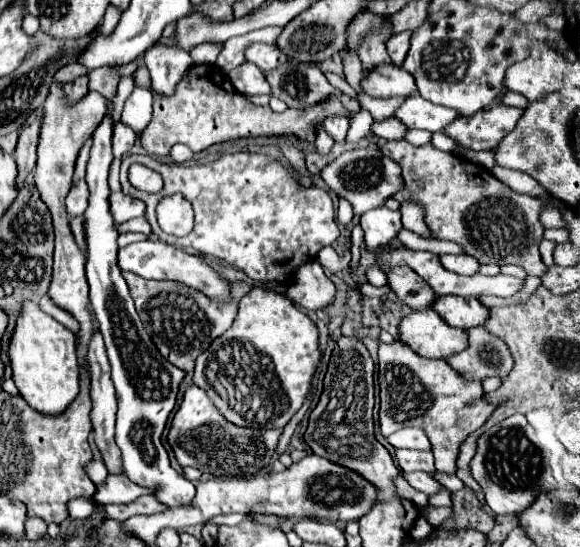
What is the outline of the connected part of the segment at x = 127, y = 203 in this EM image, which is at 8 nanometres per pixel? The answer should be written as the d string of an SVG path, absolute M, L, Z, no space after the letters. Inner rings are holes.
M110 193L110 213L114 223L124 223L134 217L144 217L144 203L124 193Z

